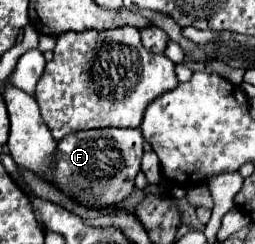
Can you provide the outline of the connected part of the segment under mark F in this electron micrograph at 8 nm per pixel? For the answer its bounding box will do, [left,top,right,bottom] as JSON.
[44,129,144,209]

